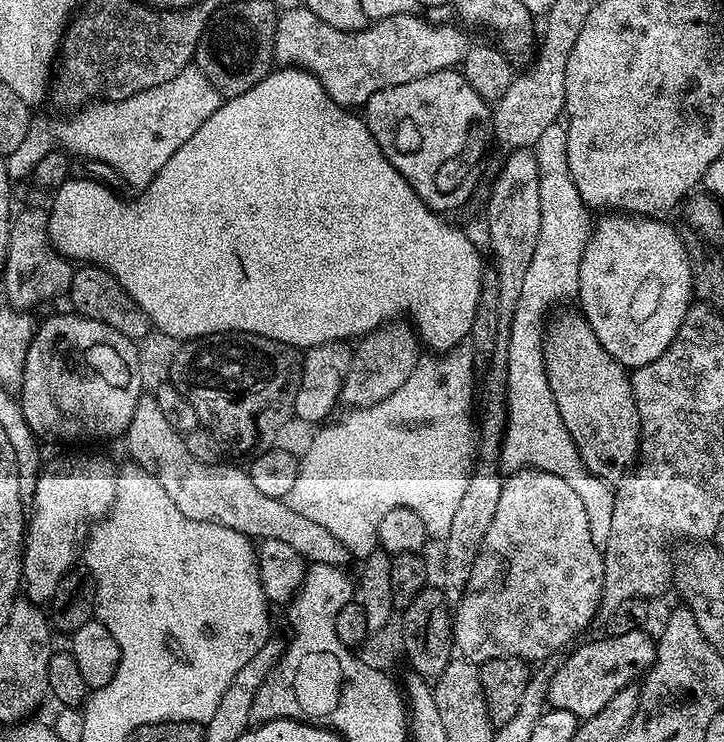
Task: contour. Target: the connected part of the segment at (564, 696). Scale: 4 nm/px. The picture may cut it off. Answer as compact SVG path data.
M644 630L617 636L605 635L603 639L592 640L577 652L567 653L569 656L564 664L562 660L548 687L547 703L551 707L570 710L570 714L577 718L598 714L598 710L618 694L618 690L643 677L656 661L656 640L648 637Z

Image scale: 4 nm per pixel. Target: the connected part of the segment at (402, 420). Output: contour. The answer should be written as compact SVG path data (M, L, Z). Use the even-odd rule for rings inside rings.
M462 343L457 344L449 352L436 354L431 358L433 360L421 359L406 382L403 382L402 386L399 386L398 390L395 390L394 394L390 394L388 398L384 398L376 405L353 407L346 411L348 413L341 420L333 419L331 422L317 427L313 431L317 432L313 434L312 441L309 442L304 456L302 452L299 457L298 478L294 481L294 490L290 490L286 503L298 514L306 514L306 518L310 518L310 522L318 522L318 526L326 526L326 530L330 530L330 534L334 534L334 538L338 542L342 542L342 546L349 552L360 550L361 557L365 558L371 555L373 549L377 547L376 531L378 526L382 522L382 518L386 518L386 514L390 514L390 510L395 508L414 510L414 514L418 514L418 518L422 518L429 537L442 538L446 534L450 534L450 525L454 513L458 511L458 506L462 502L462 494L466 494L468 480L474 474L472 459L477 459L478 456L478 424L474 419L474 408L472 412L472 362L474 362L474 352L464 352L464 343Z

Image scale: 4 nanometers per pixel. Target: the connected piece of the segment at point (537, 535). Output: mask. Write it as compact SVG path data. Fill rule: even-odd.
M521 468L502 483L494 522L482 538L478 558L470 570L470 582L454 608L452 639L463 659L474 665L499 656L513 656L529 662L555 657L559 648L567 649L572 639L601 611L600 595L604 581L604 553L594 542L590 518L582 498L562 482L558 474L537 468Z

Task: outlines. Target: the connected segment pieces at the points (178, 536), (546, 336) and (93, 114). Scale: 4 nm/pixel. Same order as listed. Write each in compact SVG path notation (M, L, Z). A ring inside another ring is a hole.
M129 466L121 471L116 478L116 501L112 510L100 521L93 525L88 539L82 550L82 562L92 575L96 586L96 610L98 619L114 634L120 647L120 665L118 674L112 679L112 692L140 692L144 696L144 720L152 724L152 716L156 716L156 724L163 724L165 720L185 720L191 724L206 725L218 709L222 694L227 692L230 682L234 681L235 674L246 662L250 662L265 644L269 643L272 632L272 620L268 617L270 602L262 590L262 582L258 574L256 561L257 545L251 539L226 526L216 525L214 522L196 522L186 518L173 499L150 473L137 466ZM132 668L148 668L148 676L140 680L140 676L132 676Z
M579 311L555 316L547 321L542 336L544 369L554 406L558 406L558 414L562 414L562 422L588 471L601 478L623 477L637 463L640 451L640 419L629 369L606 354L598 334Z
M189 66L182 69L174 78L170 78L170 82L162 82L162 86L154 86L145 92L135 92L124 100L89 103L65 115L68 116L65 120L33 119L26 139L18 145L18 150L14 150L10 160L13 165L16 163L31 166L38 163L46 154L61 148L76 158L109 163L124 179L125 185L133 184L136 190L143 190L156 177L158 170L162 170L162 166L170 162L174 150L178 150L178 146L182 146L182 142L186 142L186 138L190 138L190 134L194 134L198 126L202 126L202 122L206 122L206 118L210 118L210 114L214 114L214 110L220 108L221 103L220 92L214 90L214 86L210 86L206 74L202 74L195 66Z

